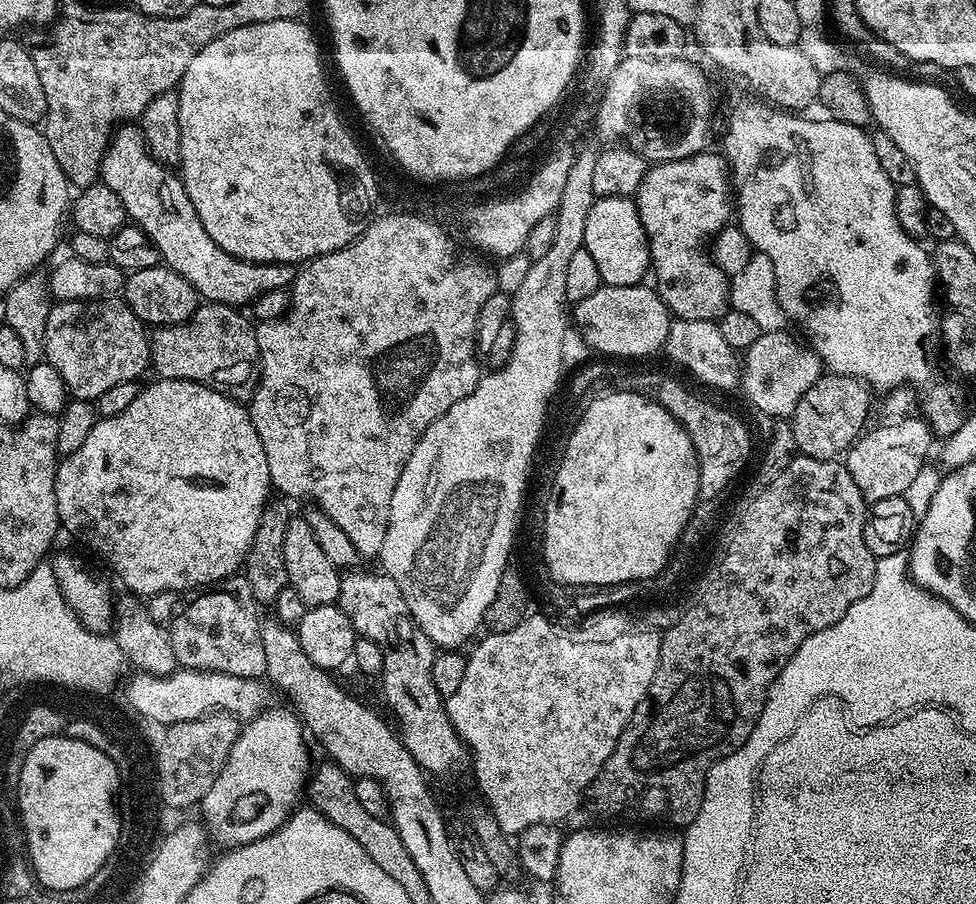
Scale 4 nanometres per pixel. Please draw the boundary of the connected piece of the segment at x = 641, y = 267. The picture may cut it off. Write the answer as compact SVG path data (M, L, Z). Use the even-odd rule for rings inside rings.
M601 196L592 204L592 208L588 211L588 217L586 218L586 234L584 235L584 247L586 250L590 250L590 254L594 257L594 263L598 265L598 274L600 275L603 283L610 286L634 286L641 283L645 278L644 275L649 275L650 272L650 257L648 254L648 236L644 232L644 227L640 221L640 212L636 209L635 199L627 196Z

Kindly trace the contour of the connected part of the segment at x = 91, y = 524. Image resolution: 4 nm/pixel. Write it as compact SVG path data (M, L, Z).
M157 379L155 383L150 385L149 388L146 388L146 386L141 387L137 397L134 398L134 402L126 407L126 410L122 413L114 417L97 419L96 425L90 430L90 434L86 434L86 438L81 444L69 456L63 457L56 466L56 501L58 502L58 514L60 515L63 531L65 533L68 531L72 536L77 536L86 547L93 548L112 567L113 574L128 587L125 589L140 598L151 598L163 592L181 592L182 590L190 590L191 588L202 590L207 584L217 584L219 580L225 580L227 576L239 573L246 554L254 542L254 530L258 530L258 522L262 518L266 505L269 503L270 497L268 497L268 492L270 493L270 489L272 488L270 466L266 466L266 450L262 450L262 438L258 438L258 430L254 430L254 422L252 421L249 409L241 401L231 400L229 396L222 394L218 390L207 388L205 384L190 382L189 380Z

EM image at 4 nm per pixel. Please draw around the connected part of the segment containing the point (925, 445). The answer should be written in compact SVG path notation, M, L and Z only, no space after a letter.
M896 418L891 422L884 422L888 424L882 425L881 428L869 427L848 449L846 463L850 478L854 478L858 490L864 492L865 501L894 498L902 494L908 489L910 482L914 482L918 470L929 463L928 451L932 446L928 443L928 421L923 418L912 419Z

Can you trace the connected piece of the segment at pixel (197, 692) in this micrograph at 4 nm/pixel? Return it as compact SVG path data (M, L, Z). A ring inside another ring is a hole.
M177 670L169 676L152 676L142 672L131 677L132 700L137 708L143 708L156 720L172 720L175 724L194 718L202 718L217 710L230 712L241 718L257 716L265 711L264 688L260 680L247 680L221 672L194 672Z

